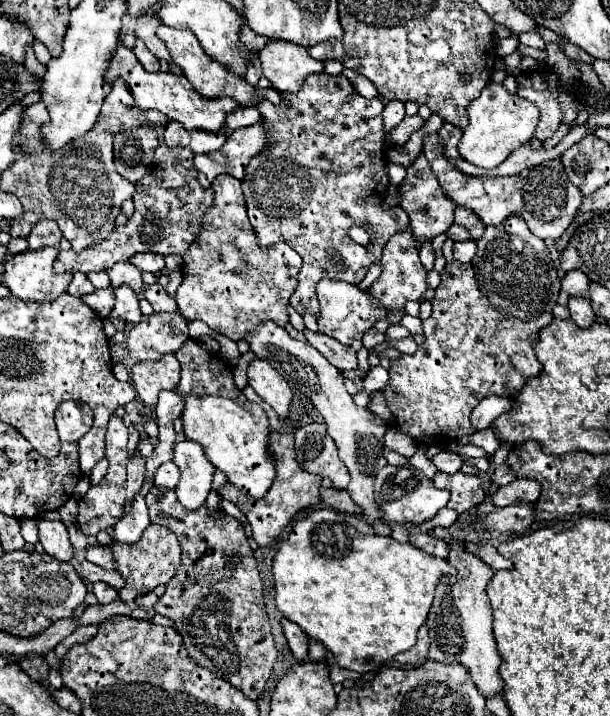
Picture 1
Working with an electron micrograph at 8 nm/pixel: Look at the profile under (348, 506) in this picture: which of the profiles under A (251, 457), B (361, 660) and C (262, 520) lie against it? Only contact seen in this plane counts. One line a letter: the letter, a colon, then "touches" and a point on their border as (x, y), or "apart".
A: apart
B: touches (335, 510)
C: touches (319, 492)

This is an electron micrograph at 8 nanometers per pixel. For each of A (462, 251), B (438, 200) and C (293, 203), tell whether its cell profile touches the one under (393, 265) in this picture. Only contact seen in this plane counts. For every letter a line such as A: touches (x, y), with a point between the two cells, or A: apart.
A: apart
B: touches (412, 238)
C: touches (389, 239)

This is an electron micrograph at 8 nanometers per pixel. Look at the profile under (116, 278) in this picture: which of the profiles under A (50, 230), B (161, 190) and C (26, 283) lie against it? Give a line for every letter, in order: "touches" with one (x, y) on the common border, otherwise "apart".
A: apart
B: touches (117, 262)
C: apart

